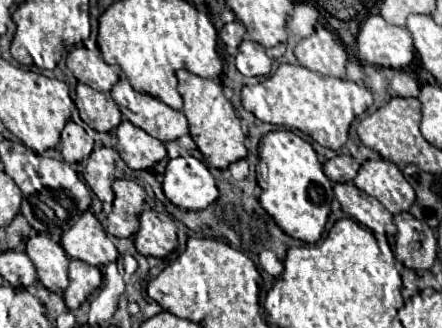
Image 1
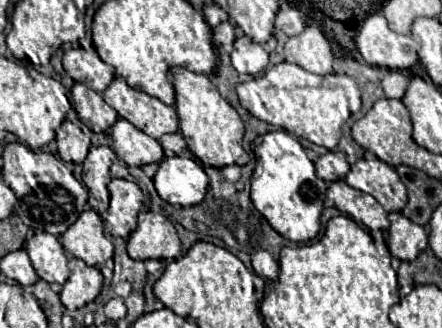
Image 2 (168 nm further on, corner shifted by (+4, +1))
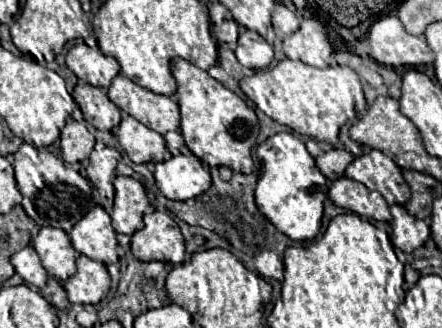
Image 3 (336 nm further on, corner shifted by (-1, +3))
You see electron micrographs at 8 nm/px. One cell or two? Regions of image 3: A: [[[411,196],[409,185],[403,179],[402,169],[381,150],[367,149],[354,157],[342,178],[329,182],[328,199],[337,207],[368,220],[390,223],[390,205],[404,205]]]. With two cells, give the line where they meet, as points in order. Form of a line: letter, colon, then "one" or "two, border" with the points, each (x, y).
A: two, border (343, 175), (374, 189), (389, 205)

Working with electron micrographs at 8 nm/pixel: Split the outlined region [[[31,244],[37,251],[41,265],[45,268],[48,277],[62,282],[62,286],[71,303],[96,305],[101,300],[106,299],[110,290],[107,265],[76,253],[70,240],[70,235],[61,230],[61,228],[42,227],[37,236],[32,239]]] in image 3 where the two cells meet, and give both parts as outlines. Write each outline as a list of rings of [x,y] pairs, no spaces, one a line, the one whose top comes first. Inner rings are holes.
[[[42,227],[31,244],[48,277],[64,282],[75,274],[79,254],[73,248],[70,235],[61,228]]]
[[[78,255],[76,272],[62,282],[65,293],[71,303],[96,305],[106,299],[110,290],[110,278],[107,265],[87,256]]]

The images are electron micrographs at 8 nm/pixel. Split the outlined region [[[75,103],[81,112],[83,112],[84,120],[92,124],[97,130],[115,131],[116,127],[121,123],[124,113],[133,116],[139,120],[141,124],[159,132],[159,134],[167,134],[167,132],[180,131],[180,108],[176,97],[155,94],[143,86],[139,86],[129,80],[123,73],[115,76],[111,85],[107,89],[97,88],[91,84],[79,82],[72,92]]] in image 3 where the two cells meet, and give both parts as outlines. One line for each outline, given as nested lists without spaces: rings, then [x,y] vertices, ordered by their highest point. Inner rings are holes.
[[[123,73],[115,76],[106,89],[106,94],[123,114],[133,116],[147,128],[162,135],[180,131],[180,108],[175,96],[155,94],[135,84]]]
[[[79,82],[72,92],[84,120],[97,130],[115,131],[122,120],[122,111],[107,97],[106,89]]]

